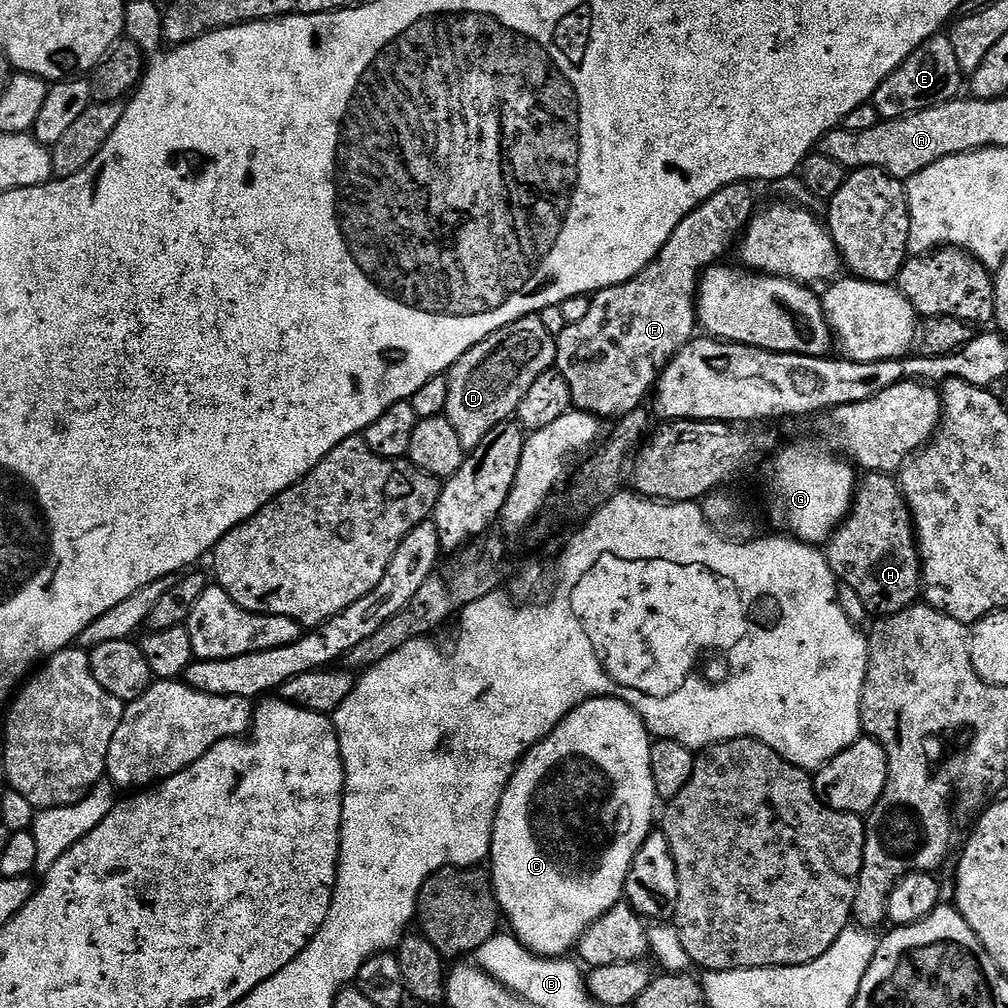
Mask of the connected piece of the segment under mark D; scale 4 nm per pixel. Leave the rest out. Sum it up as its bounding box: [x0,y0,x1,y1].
[444,315,556,450]

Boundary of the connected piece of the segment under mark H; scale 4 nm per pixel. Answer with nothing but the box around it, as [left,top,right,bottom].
[826,472,922,618]

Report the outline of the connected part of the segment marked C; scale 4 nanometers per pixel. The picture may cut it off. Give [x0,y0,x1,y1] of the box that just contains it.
[490,696,658,958]

